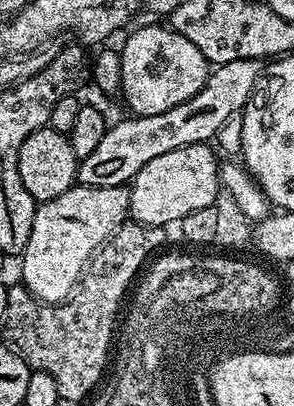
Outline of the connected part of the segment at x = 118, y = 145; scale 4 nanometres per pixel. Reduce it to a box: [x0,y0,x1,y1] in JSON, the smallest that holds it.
[77,93,211,186]

